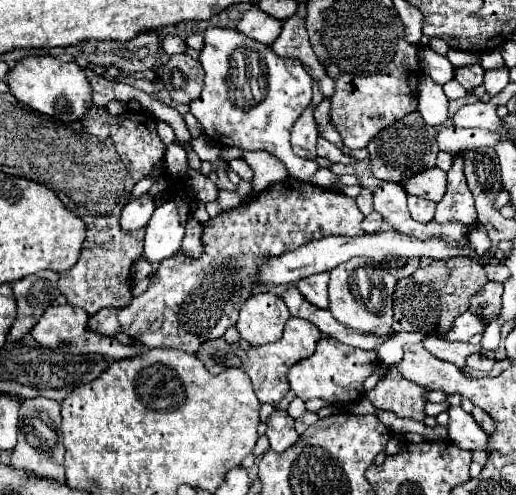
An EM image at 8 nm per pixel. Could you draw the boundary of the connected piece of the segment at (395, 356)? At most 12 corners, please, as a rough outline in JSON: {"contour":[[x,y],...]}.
{"contour":[[420,332],[395,333],[375,354],[383,366],[399,364],[404,344],[417,344]]}

